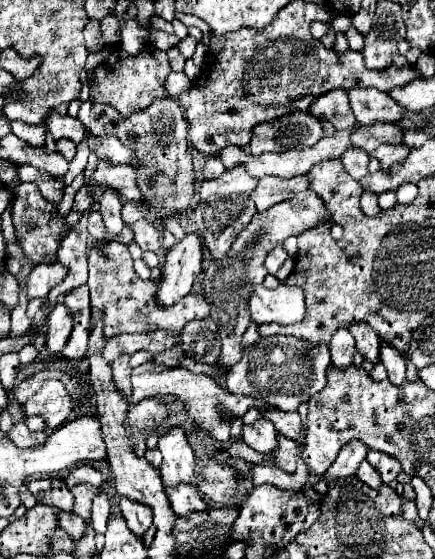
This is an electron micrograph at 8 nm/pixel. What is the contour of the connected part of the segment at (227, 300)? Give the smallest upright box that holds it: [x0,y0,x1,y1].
[204,190,324,372]

